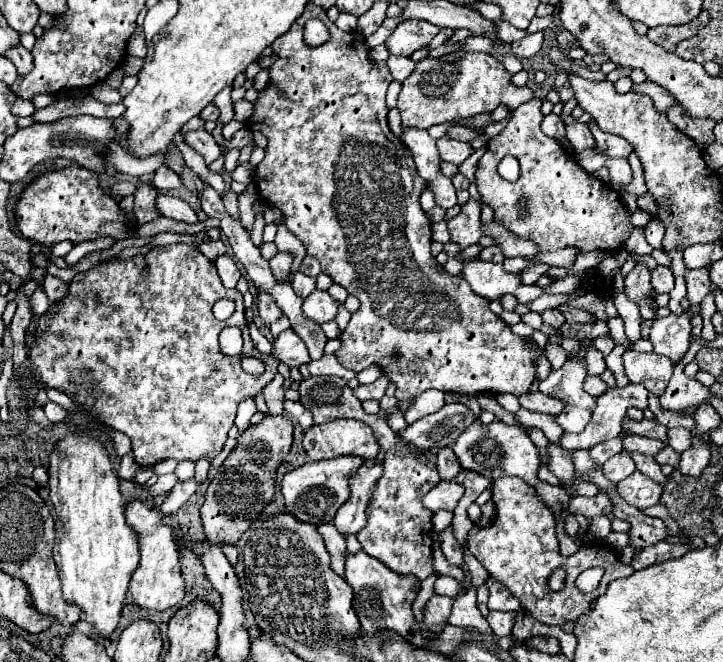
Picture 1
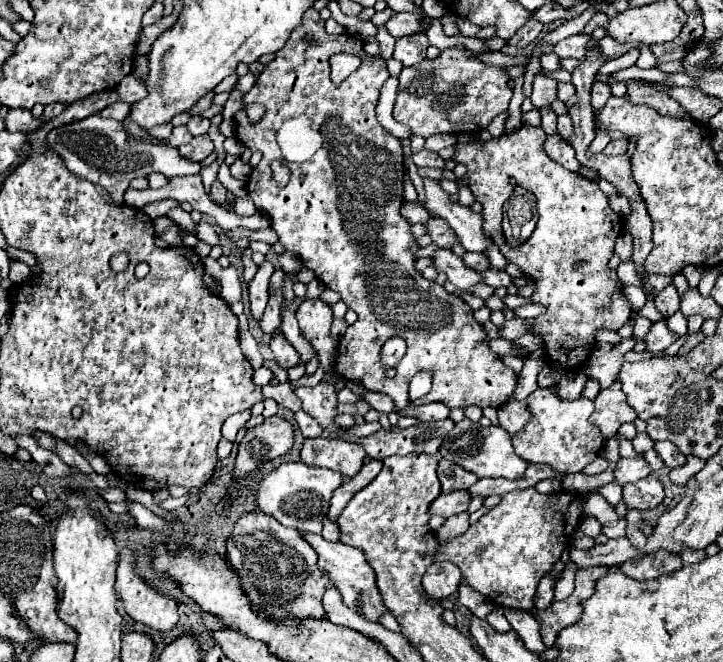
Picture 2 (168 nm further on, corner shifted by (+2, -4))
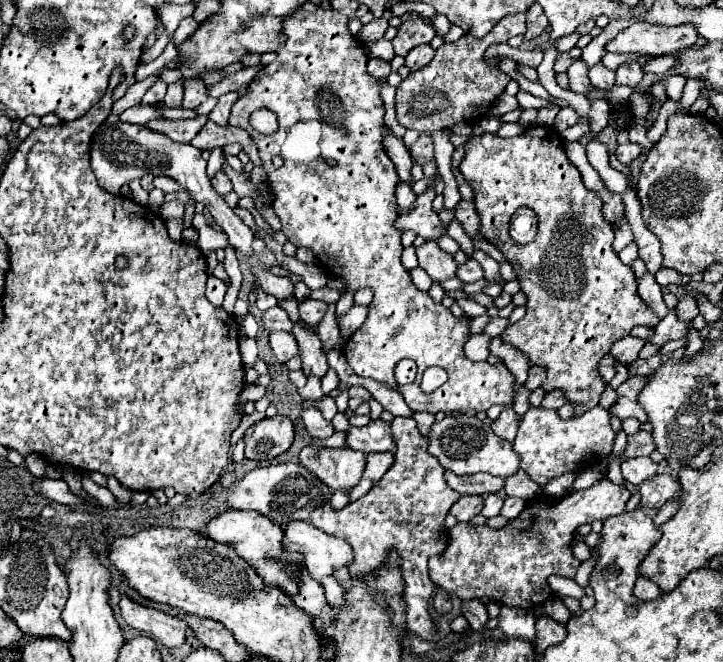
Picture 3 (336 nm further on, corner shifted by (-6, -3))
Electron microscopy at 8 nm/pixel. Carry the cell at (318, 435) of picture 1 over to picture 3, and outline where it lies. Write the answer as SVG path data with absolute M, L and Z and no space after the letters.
M308 445L300 451L300 465L328 485L330 491L352 489L362 479L366 455L348 447L326 449Z

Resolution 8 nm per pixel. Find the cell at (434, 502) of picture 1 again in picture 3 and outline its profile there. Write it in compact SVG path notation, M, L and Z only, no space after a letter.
M464 495L464 497L458 499L458 503L454 503L450 513L458 521L470 521L474 515L478 515L482 511L482 505L484 505L482 495Z

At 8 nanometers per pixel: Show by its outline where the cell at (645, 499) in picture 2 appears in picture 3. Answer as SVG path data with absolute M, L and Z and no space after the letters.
M656 475L648 481L644 481L640 487L640 503L652 509L660 509L666 501L676 499L682 491L682 485L672 475Z

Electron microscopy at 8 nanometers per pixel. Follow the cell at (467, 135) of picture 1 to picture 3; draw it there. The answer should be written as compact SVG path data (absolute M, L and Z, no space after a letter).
M420 135L420 137L414 141L414 145L408 147L408 151L410 151L412 159L414 159L416 163L420 163L420 165L432 161L432 157L434 157L432 137L430 137L430 135Z

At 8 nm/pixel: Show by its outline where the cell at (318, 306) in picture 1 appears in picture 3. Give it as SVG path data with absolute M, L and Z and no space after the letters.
M306 299L298 305L300 311L300 319L304 319L308 325L318 325L320 319L324 317L328 305L322 301L314 301L314 299Z

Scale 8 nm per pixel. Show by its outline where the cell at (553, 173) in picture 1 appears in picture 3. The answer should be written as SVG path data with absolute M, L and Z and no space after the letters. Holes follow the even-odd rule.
M530 127L516 137L502 139L498 135L472 137L466 143L466 157L460 163L464 179L474 191L474 207L480 217L480 233L506 257L512 265L520 291L526 295L526 315L522 321L508 325L500 335L504 343L516 347L530 359L530 367L538 365L546 371L542 389L562 391L568 403L574 403L572 417L596 407L606 389L598 373L600 359L610 353L612 343L630 335L632 327L658 325L656 313L638 297L634 271L620 261L612 251L614 227L602 217L602 201L596 193L584 187L582 177L564 151L564 141L552 127ZM530 207L538 215L538 235L528 245L518 245L508 233L510 217L520 209Z

